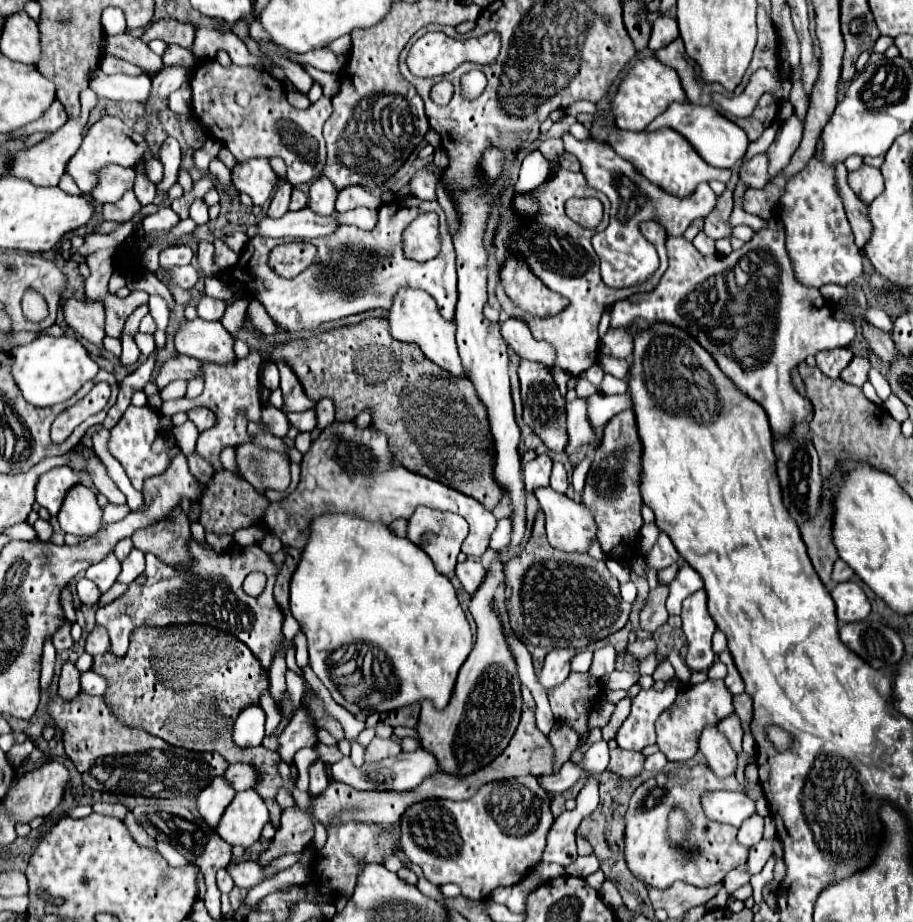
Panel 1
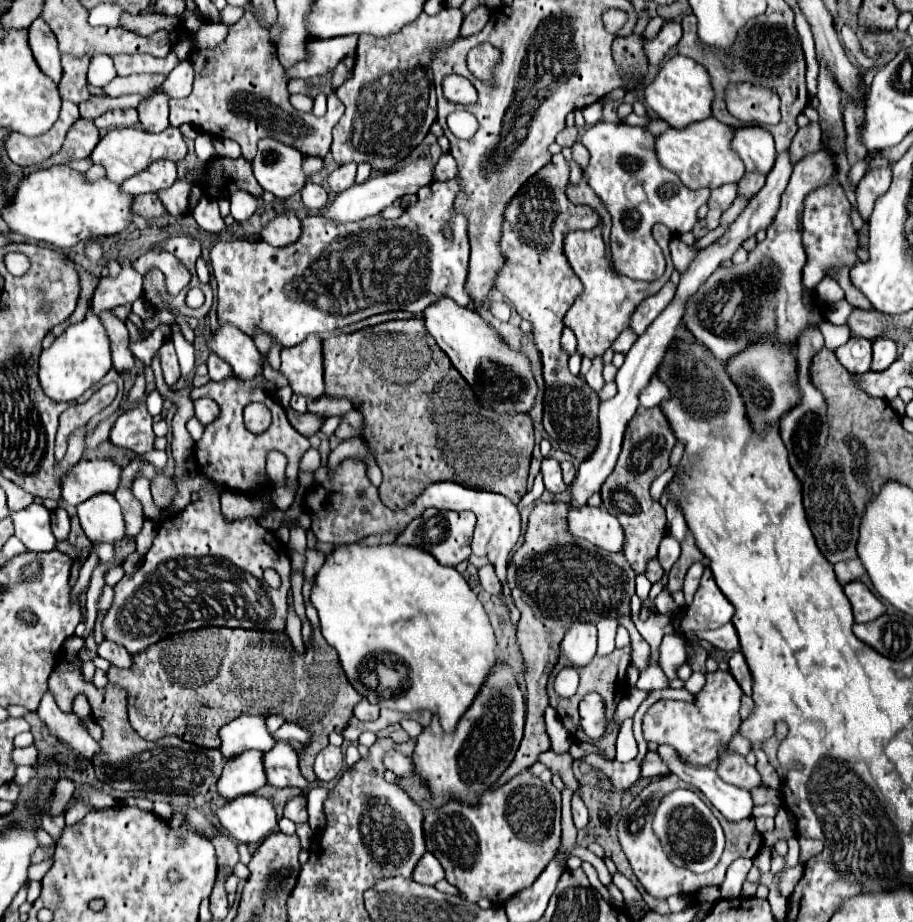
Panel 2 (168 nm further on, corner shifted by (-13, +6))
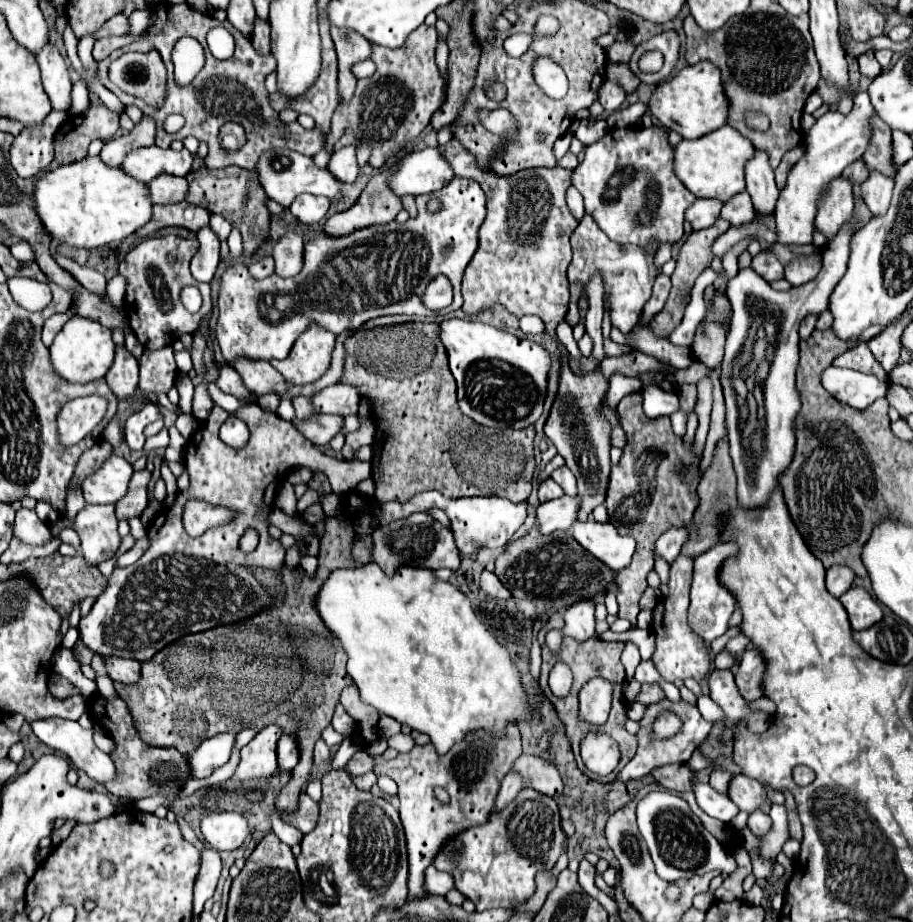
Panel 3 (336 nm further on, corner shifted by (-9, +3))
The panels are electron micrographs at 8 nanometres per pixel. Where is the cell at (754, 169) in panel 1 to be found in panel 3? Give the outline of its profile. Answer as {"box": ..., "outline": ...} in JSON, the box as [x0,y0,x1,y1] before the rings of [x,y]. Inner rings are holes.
{"box":[720,191,754,225],"outline":[[[742,191],[742,193],[734,195],[734,199],[726,201],[720,217],[728,219],[732,225],[748,223],[748,221],[754,217],[754,207],[752,207],[752,203],[750,203],[748,191]]]}

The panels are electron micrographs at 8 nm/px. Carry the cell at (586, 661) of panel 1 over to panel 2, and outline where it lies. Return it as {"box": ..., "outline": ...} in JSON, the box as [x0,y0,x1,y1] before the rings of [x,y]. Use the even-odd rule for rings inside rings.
{"box":[598,618,616,656],"outline":[[[602,618],[598,620],[598,656],[606,656],[614,650],[614,636],[616,636],[616,620],[614,618]]]}

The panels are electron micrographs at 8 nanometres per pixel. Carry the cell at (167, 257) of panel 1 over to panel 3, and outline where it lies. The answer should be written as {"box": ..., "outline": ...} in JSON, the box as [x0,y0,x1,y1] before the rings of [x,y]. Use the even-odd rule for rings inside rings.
{"box":[120,235,212,349],"outline":[[[168,235],[168,237],[148,237],[142,243],[138,243],[128,255],[126,259],[120,263],[120,273],[128,279],[128,289],[126,289],[126,299],[124,299],[124,313],[128,317],[128,323],[132,327],[132,331],[136,333],[138,341],[146,347],[146,349],[160,349],[164,345],[172,345],[180,333],[190,333],[194,335],[200,327],[200,319],[204,315],[210,313],[212,305],[210,305],[210,293],[202,293],[202,309],[198,313],[188,313],[182,303],[180,303],[180,289],[186,285],[196,285],[202,287],[200,283],[196,283],[196,279],[192,279],[190,275],[190,259],[192,255],[198,251],[198,241],[196,239],[182,239],[176,235]]]}

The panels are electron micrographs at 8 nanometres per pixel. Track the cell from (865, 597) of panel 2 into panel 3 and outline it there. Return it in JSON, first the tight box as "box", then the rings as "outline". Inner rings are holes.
{"box":[840,587,882,629],"outline":[[[850,587],[842,597],[840,603],[848,611],[852,629],[868,629],[882,619],[880,605],[872,599],[872,595],[864,587]]]}

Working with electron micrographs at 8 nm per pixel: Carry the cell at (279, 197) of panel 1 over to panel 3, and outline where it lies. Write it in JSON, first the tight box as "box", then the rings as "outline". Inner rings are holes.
{"box":[272,231,302,277],"outline":[[[288,231],[274,243],[272,257],[276,263],[276,273],[280,277],[292,277],[302,269],[302,247],[302,237],[292,231]]]}

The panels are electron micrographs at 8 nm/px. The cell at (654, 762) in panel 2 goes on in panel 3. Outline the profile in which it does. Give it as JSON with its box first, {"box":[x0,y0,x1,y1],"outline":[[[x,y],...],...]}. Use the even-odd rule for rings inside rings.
{"box":[652,763,692,791],"outline":[[[686,763],[662,765],[652,771],[652,777],[670,791],[690,791],[692,789],[692,771]]]}

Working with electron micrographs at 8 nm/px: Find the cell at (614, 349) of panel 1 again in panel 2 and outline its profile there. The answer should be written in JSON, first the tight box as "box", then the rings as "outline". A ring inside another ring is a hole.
{"box":[630,282,676,336],"outline":[[[666,282],[662,286],[662,290],[650,298],[646,298],[634,312],[632,316],[632,322],[630,322],[630,328],[640,336],[642,332],[646,332],[646,328],[654,322],[654,318],[666,308],[666,304],[670,304],[670,300],[674,298],[674,292],[676,292],[676,286],[672,282]]]}

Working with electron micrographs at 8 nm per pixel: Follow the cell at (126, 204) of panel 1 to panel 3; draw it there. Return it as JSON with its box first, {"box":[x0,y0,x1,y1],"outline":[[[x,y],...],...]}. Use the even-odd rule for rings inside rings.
{"box":[136,203,210,237],"outline":[[[172,203],[172,205],[154,205],[152,219],[136,231],[138,237],[148,237],[150,233],[162,227],[186,227],[190,231],[198,231],[210,219],[210,213],[202,207],[194,207],[194,203]]]}

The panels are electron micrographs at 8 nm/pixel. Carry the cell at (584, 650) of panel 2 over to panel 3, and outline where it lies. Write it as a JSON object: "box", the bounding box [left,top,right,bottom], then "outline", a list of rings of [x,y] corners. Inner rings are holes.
{"box":[564,601,594,643],"outline":[[[580,601],[572,605],[564,615],[564,633],[578,643],[592,639],[594,633],[594,601]]]}

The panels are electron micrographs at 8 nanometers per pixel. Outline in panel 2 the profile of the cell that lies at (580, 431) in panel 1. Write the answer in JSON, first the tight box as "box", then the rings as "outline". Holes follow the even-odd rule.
{"box":[584,356,604,392],"outline":[[[598,356],[598,358],[594,358],[592,360],[592,368],[586,372],[586,376],[584,376],[584,380],[596,390],[596,392],[600,392],[600,388],[604,386],[604,378],[602,378],[602,366],[604,366],[604,362],[602,362],[602,356]]]}

